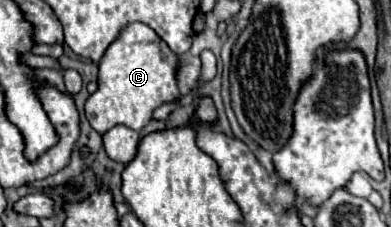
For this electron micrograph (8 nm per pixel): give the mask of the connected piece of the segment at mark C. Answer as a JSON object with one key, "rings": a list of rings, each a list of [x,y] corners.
{"rings":[[[131,23],[121,31],[119,39],[109,45],[99,61],[97,91],[85,101],[87,121],[97,133],[105,133],[115,125],[127,125],[133,131],[141,131],[159,105],[179,97],[175,69],[177,55],[159,39],[159,35],[143,23]]]}

